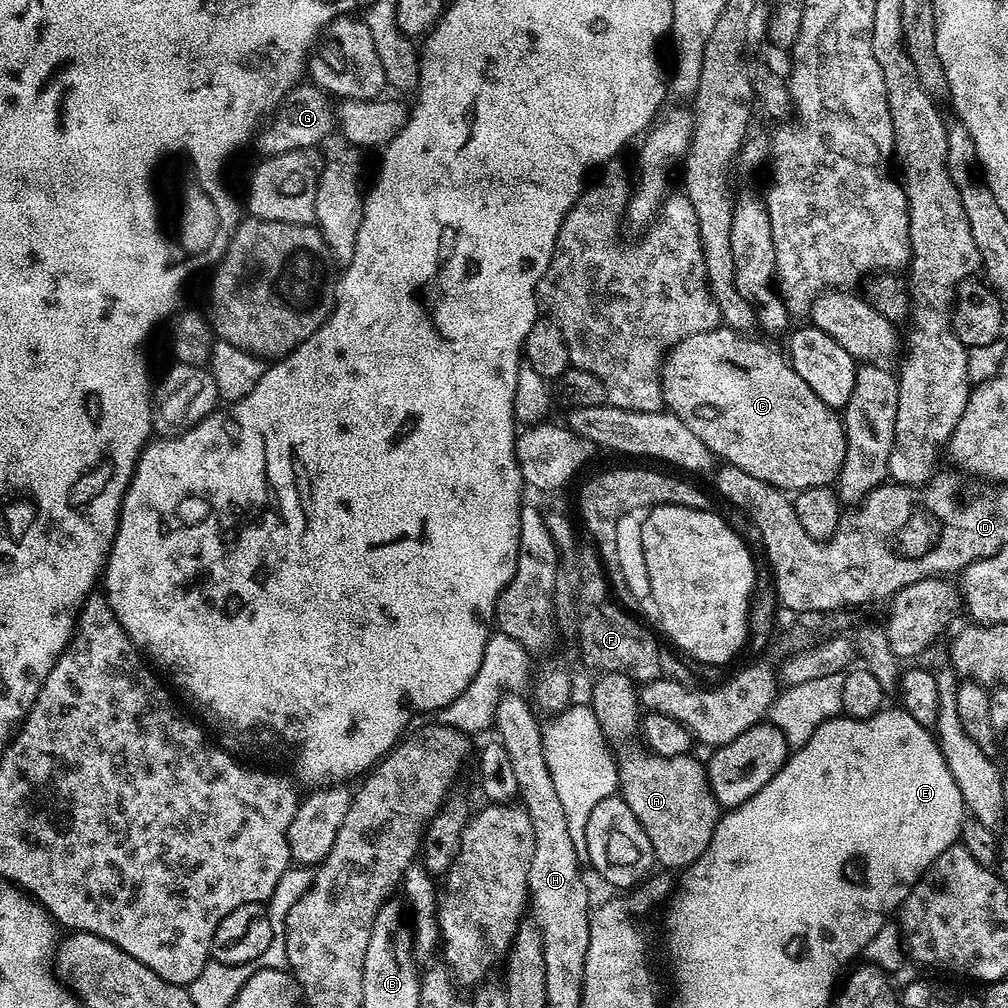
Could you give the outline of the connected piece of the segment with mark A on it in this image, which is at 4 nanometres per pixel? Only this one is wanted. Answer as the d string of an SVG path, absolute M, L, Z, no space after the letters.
M624 748L618 755L619 795L650 838L659 867L689 868L710 846L716 822L722 815L708 785L705 765L694 757L658 756L636 748Z

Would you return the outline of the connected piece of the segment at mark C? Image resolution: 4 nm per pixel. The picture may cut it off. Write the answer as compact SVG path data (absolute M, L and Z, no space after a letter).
M721 326L702 334L692 334L687 336L682 343L675 344L671 352L665 356L664 365L660 368L660 393L664 396L667 411L673 416L679 416L682 422L686 422L686 426L690 426L690 431L697 438L702 438L702 442L710 449L713 457L720 459L721 456L725 465L745 471L746 474L753 475L754 478L779 488L785 493L795 494L801 492L803 488L823 488L831 485L839 477L846 458L843 419L833 409L828 408L826 402L822 402L822 398L818 398L818 394L814 394L814 390L810 390L806 382L802 382L802 378L798 378L798 374L792 369L783 351L782 353L775 352L770 345L763 344L762 341L756 339L751 335L741 335L734 329Z

